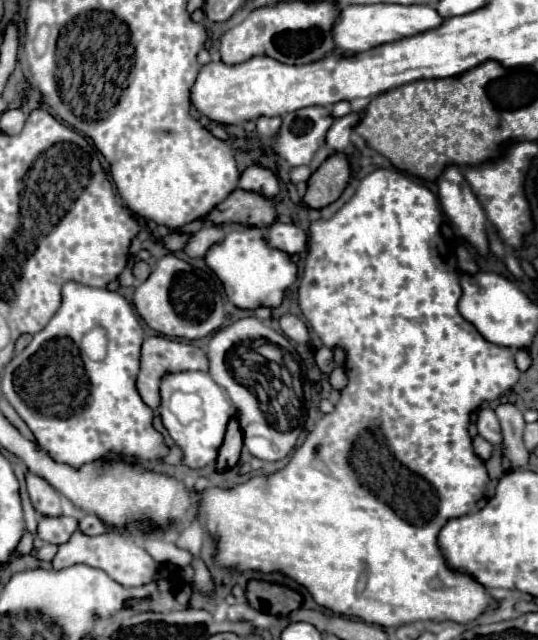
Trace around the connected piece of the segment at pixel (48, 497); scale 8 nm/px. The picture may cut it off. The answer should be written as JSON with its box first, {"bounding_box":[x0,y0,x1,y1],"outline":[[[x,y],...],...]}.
{"bounding_box":[27,473,61,517],"outline":[[[27,473],[27,493],[33,507],[45,517],[61,515],[61,495],[41,477]]]}

